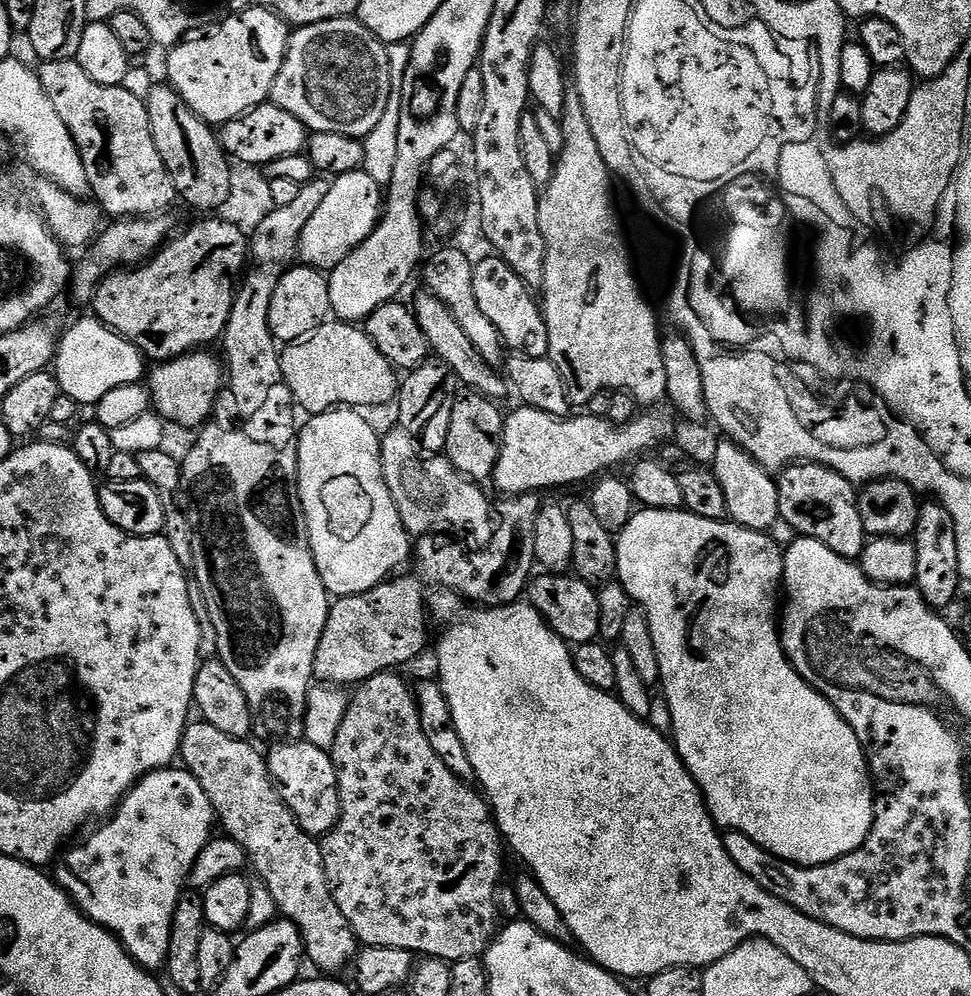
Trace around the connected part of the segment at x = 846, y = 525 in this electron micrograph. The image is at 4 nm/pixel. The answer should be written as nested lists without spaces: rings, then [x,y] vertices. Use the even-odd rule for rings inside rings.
[[[797,462],[779,473],[776,489],[778,490],[780,520],[788,523],[796,531],[797,537],[814,538],[818,542],[822,542],[822,546],[830,546],[830,550],[834,550],[834,554],[850,561],[855,561],[860,557],[866,543],[866,533],[862,526],[858,488],[853,481],[842,478],[840,472],[827,468],[825,464]]]

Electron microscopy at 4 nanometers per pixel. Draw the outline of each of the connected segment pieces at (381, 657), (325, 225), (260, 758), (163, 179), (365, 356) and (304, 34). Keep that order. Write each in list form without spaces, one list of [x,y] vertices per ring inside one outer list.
[[[404,576],[401,580],[392,578],[365,592],[339,597],[334,606],[328,609],[324,631],[327,642],[321,643],[316,652],[312,675],[324,686],[359,686],[379,672],[397,669],[423,652],[428,642],[428,620],[430,616],[426,611],[426,592],[424,596],[419,582],[412,576]]]
[[[363,170],[347,172],[335,177],[329,186],[329,194],[322,206],[311,215],[302,230],[299,243],[298,260],[301,265],[317,268],[319,272],[331,273],[350,253],[370,234],[382,219],[382,185],[374,182],[370,174]]]
[[[203,722],[189,723],[184,730],[180,743],[179,759],[183,767],[206,790],[206,798],[210,798],[210,806],[215,819],[222,827],[223,835],[229,836],[238,846],[244,848],[248,856],[248,864],[262,879],[262,887],[274,898],[276,911],[283,919],[291,922],[300,931],[304,943],[304,954],[307,963],[321,968],[324,974],[340,974],[344,967],[351,965],[356,959],[358,941],[356,935],[346,922],[346,914],[338,910],[338,902],[334,902],[332,891],[326,878],[326,870],[322,862],[320,840],[312,836],[294,818],[294,814],[282,802],[278,790],[268,773],[268,761],[265,753],[259,752],[248,740],[230,738],[230,734],[222,734],[215,726]]]
[[[45,60],[39,65],[38,75],[42,82],[42,90],[54,102],[54,110],[58,110],[58,118],[66,122],[66,130],[70,130],[70,138],[74,138],[74,146],[78,146],[78,154],[82,158],[82,166],[86,168],[86,178],[90,178],[92,196],[105,213],[112,218],[131,218],[134,216],[159,216],[169,211],[172,203],[177,203],[176,187],[162,162],[162,154],[158,154],[158,146],[154,146],[154,134],[150,130],[150,114],[148,105],[128,89],[128,86],[115,84],[102,86],[82,70],[77,60]]]
[[[335,318],[329,319],[320,325],[311,336],[287,345],[281,351],[280,365],[286,386],[290,386],[292,397],[297,405],[304,408],[308,414],[331,412],[337,408],[345,407],[349,410],[368,410],[364,408],[380,408],[397,399],[401,381],[398,379],[397,369],[370,342],[370,338],[364,332],[363,327],[352,322],[341,322]]]
[[[351,16],[297,27],[289,35],[288,53],[282,62],[282,70],[278,70],[278,78],[274,78],[270,97],[271,103],[294,114],[309,133],[329,132],[357,138],[368,136],[370,130],[382,122],[382,114],[386,114],[386,106],[393,99],[392,67],[384,41]]]

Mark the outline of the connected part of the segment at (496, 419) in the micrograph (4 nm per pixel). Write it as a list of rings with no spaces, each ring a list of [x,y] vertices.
[[[471,390],[457,395],[450,410],[450,434],[446,434],[443,455],[463,476],[477,482],[491,481],[496,475],[498,454],[502,446],[505,413],[495,400]]]

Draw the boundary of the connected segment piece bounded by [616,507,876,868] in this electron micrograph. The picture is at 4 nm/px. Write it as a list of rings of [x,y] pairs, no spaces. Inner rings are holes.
[[[641,507],[616,536],[616,574],[618,583],[630,594],[633,602],[639,605],[648,620],[650,634],[654,638],[654,650],[658,654],[659,687],[670,706],[671,739],[682,762],[698,782],[712,819],[721,829],[746,834],[746,838],[762,846],[762,850],[778,860],[784,860],[787,864],[801,864],[803,868],[813,868],[819,864],[834,862],[858,850],[858,846],[866,842],[876,817],[874,781],[868,771],[868,760],[864,757],[862,742],[858,742],[858,734],[850,730],[846,718],[838,714],[836,707],[821,692],[814,690],[800,677],[798,670],[784,653],[778,627],[778,609],[782,604],[784,583],[784,554],[781,545],[776,545],[770,537],[768,532],[755,532],[728,520],[698,518],[698,514],[687,510]]]

